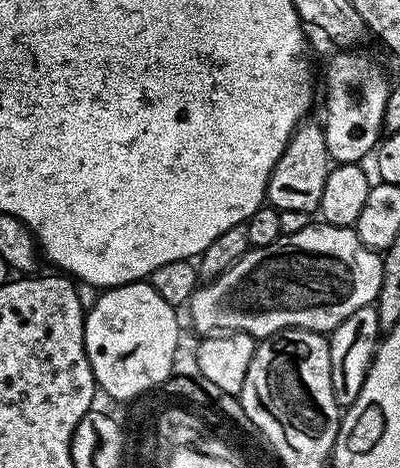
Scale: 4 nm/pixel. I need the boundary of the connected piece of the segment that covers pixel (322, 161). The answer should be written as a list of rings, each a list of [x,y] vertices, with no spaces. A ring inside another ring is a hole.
[[[306,121],[294,132],[280,161],[272,169],[270,184],[266,190],[269,206],[277,211],[296,209],[297,211],[318,211],[320,197],[324,193],[324,181],[328,177],[332,160],[326,148],[326,132],[311,121]]]

